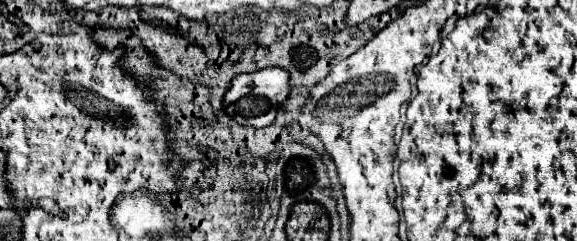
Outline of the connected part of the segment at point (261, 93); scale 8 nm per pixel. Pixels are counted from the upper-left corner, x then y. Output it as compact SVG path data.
M265 68L251 74L239 74L233 78L231 88L225 94L225 112L237 124L263 128L273 124L277 108L281 108L287 96L289 96L289 72L285 72L283 68Z

